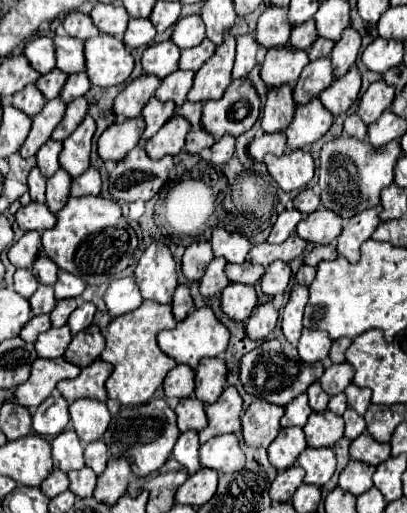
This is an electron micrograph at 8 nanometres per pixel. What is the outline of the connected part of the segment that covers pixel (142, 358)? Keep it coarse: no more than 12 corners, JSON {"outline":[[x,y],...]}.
{"outline":[[155,300],[115,318],[101,360],[107,396],[145,404],[177,364],[157,344],[175,328]]}

